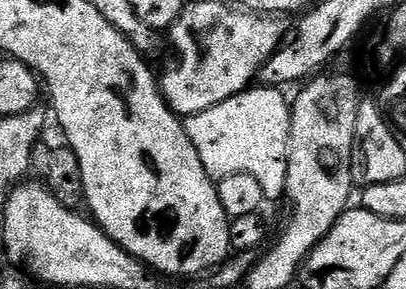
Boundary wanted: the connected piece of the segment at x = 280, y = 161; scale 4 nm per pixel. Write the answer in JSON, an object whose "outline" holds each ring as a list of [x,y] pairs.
{"outline":[[[253,86],[237,96],[226,98],[226,102],[218,102],[218,106],[210,106],[210,110],[202,110],[202,114],[194,114],[184,120],[184,129],[194,142],[202,164],[206,166],[208,175],[213,178],[230,174],[250,174],[262,182],[265,201],[283,201],[285,199],[286,176],[288,174],[288,147],[292,130],[292,110],[289,97],[284,97],[279,87]]]}

